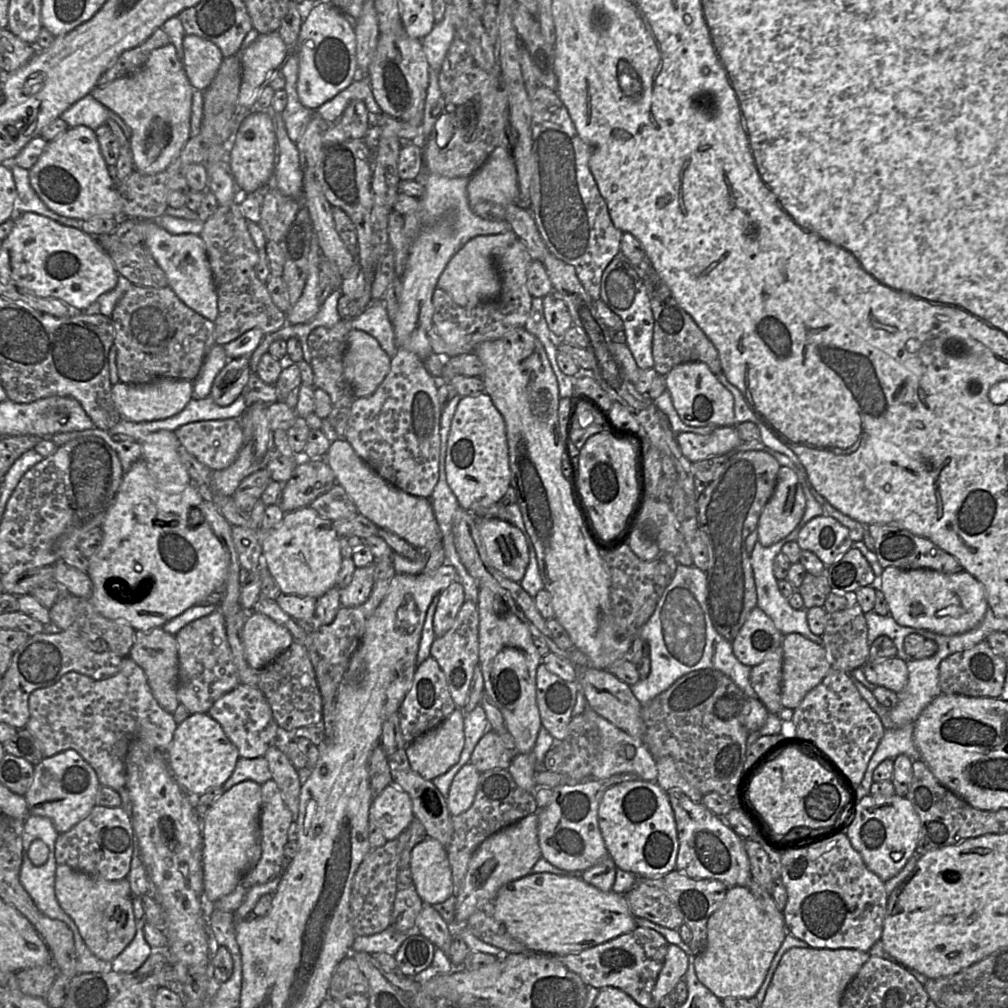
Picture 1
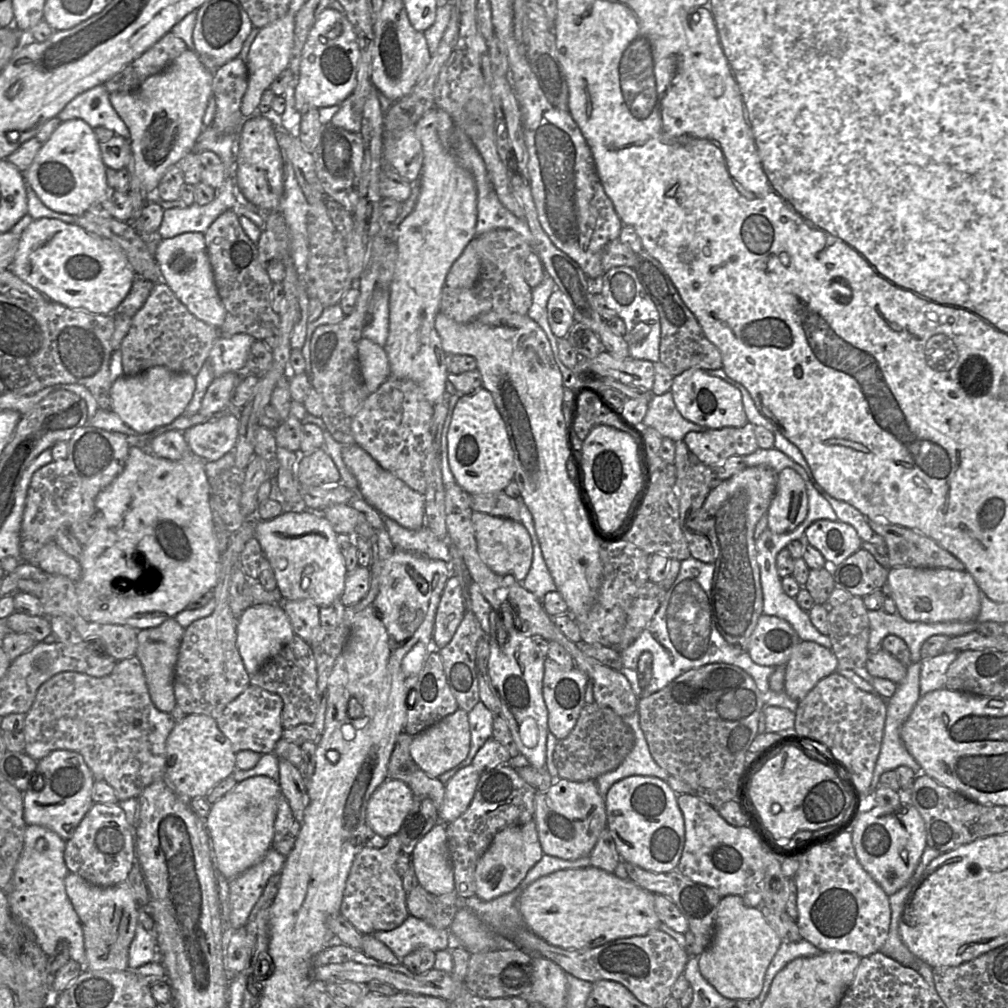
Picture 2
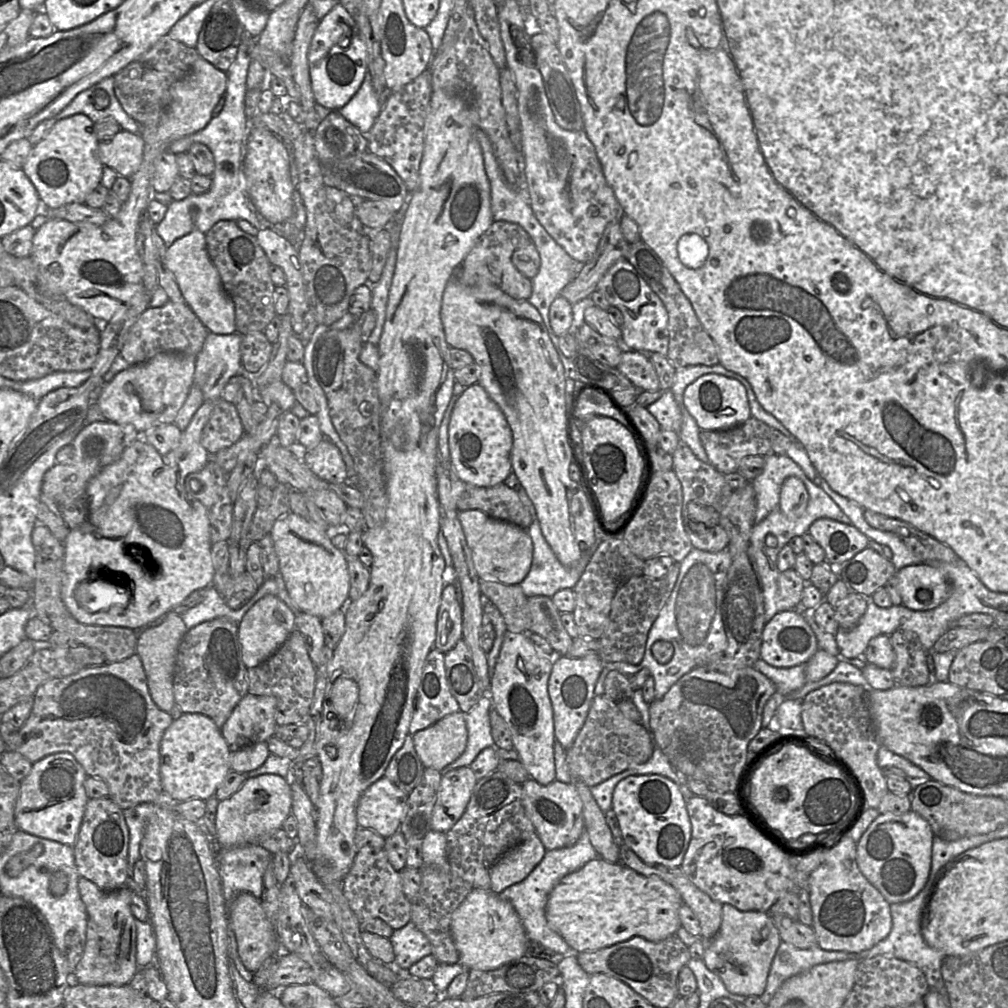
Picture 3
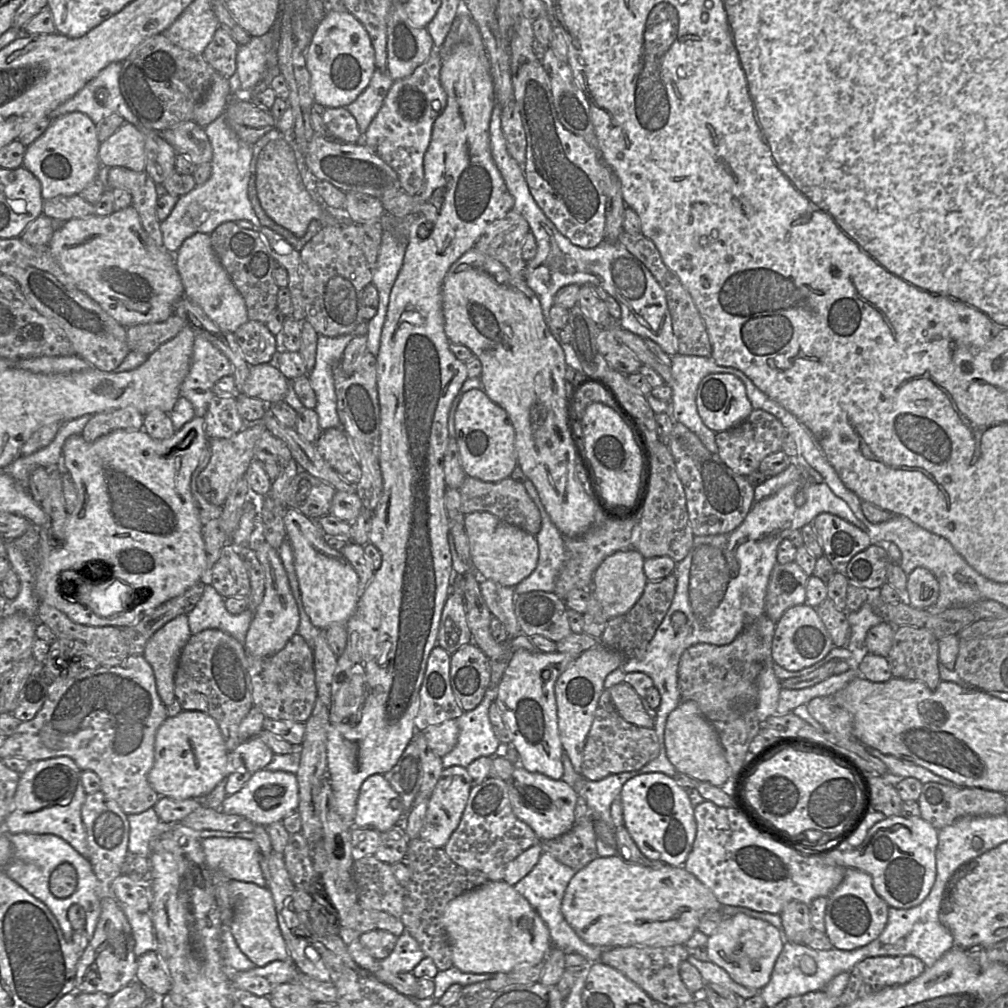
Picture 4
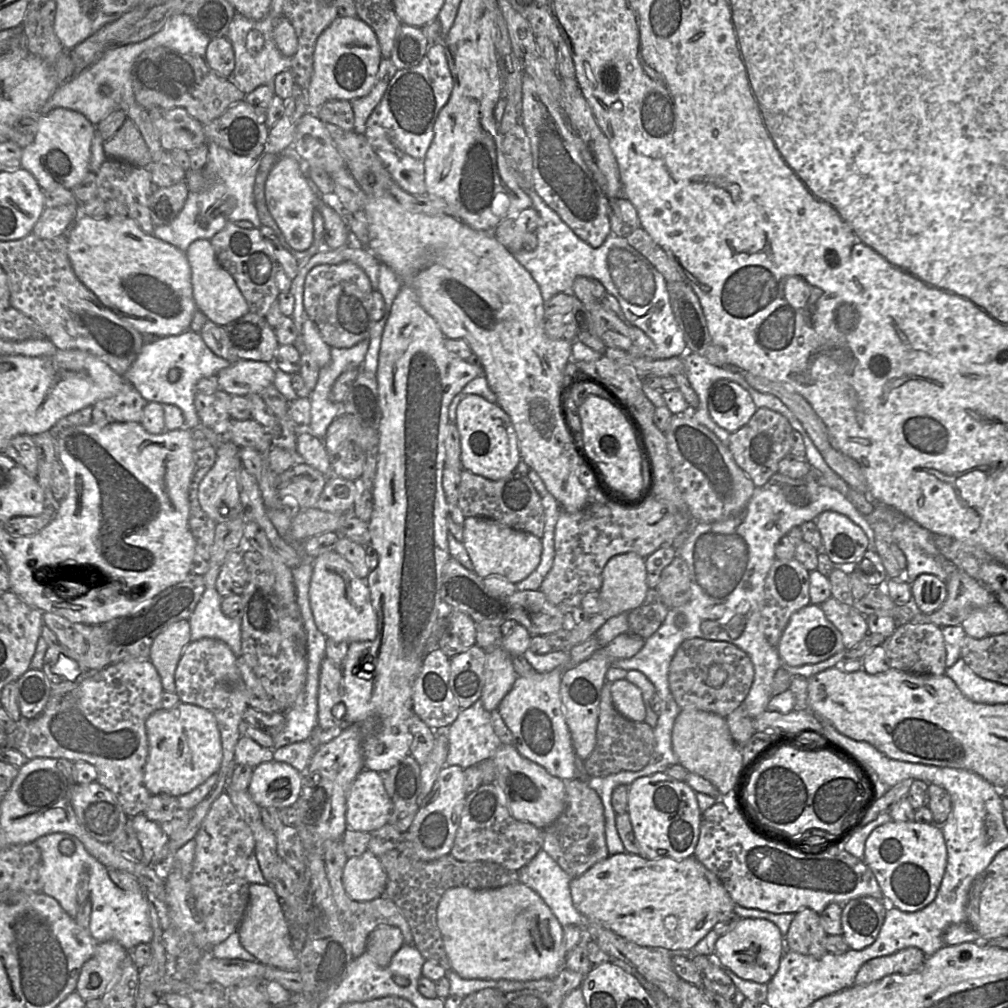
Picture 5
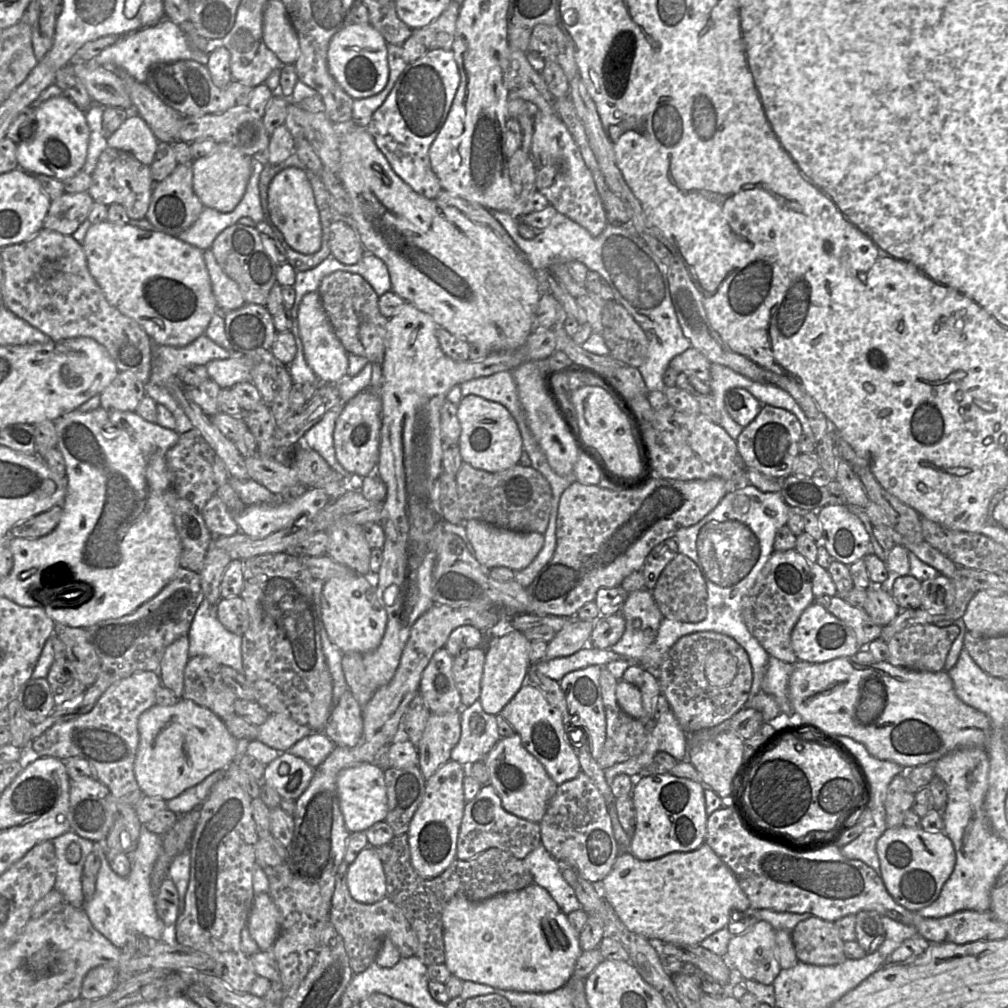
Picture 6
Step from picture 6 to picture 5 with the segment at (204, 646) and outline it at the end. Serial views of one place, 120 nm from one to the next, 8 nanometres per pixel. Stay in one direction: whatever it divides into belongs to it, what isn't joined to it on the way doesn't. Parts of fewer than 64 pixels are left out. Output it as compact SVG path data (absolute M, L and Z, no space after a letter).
M206 588L195 610L189 618L191 640L202 638L219 639L226 643L234 655L239 658L242 655L241 620L227 617L221 609L222 596L216 588Z

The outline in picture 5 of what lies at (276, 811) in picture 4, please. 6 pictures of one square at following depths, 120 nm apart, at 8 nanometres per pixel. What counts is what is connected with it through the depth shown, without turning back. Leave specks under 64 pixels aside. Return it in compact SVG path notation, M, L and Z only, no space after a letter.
M269 761L253 768L247 791L260 807L282 809L298 800L303 777L293 766L285 762Z

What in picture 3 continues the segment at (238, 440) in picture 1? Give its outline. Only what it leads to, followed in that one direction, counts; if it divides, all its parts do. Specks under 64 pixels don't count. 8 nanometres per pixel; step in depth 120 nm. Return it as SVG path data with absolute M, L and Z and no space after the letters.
M223 399L217 400L203 428L201 444L210 455L215 455L221 449L236 443L244 433L235 404Z

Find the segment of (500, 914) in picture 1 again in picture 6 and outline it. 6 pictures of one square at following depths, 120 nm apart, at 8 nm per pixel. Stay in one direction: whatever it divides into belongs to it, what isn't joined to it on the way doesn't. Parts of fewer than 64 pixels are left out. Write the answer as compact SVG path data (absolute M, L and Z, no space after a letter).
M706 843L694 851L674 852L650 861L639 860L630 851L624 851L619 854L601 885L602 896L622 923L630 931L656 944L698 945L711 934L725 928L733 912L750 908L750 901L734 874Z

